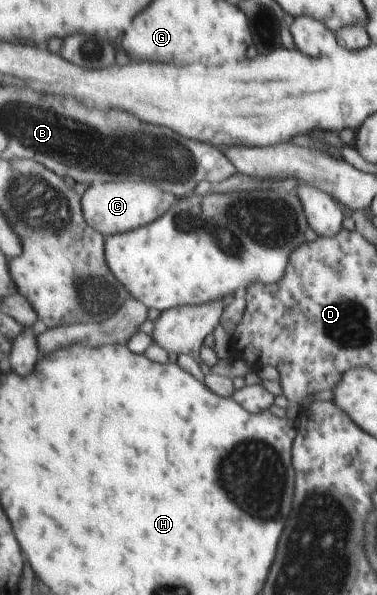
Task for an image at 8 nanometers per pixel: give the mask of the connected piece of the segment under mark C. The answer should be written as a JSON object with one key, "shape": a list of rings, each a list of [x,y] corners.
{"shape":[[[149,181],[95,182],[83,195],[85,219],[104,237],[124,234],[159,219],[177,200],[171,192],[159,189]]]}

